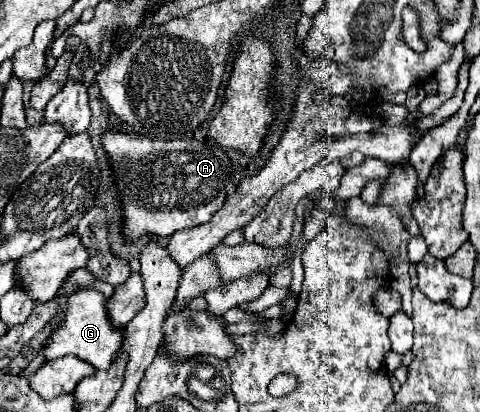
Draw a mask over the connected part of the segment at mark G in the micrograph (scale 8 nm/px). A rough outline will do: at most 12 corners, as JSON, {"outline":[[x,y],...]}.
{"outline":[[94,289],[68,297],[46,359],[76,355],[108,369],[122,335],[108,297]]}

